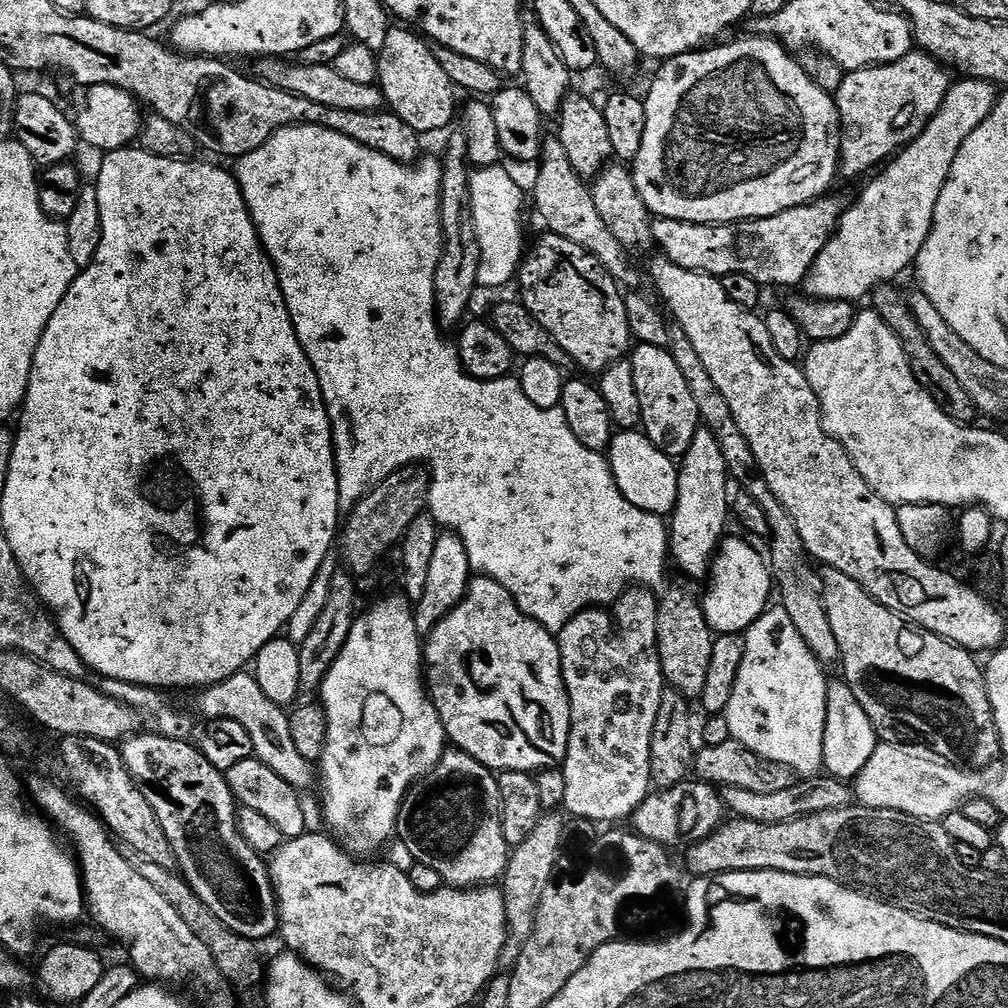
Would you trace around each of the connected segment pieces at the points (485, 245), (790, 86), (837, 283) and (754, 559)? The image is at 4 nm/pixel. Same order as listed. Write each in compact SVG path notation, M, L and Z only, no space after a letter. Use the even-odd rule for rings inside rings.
M504 166L475 169L471 173L471 178L470 194L480 239L480 259L486 265L487 275L489 272L490 275L496 276L492 280L493 286L500 288L511 280L513 283L526 255L523 224L526 192L516 185L515 178L504 169Z
M748 34L745 40L732 40L729 44L717 43L715 46L705 47L703 50L687 52L681 56L675 56L669 60L663 61L659 65L660 68L656 72L656 77L652 80L652 85L648 88L648 96L643 97L646 106L646 135L642 138L642 150L638 150L638 158L631 165L630 171L634 182L638 186L638 192L642 194L642 202L646 202L646 206L651 210L653 217L656 218L674 218L682 222L690 222L691 224L737 224L739 220L761 220L762 218L770 218L774 214L782 214L786 210L790 210L794 206L802 206L808 204L812 200L819 200L821 196L829 195L833 191L832 183L838 180L838 148L834 143L834 137L838 132L838 113L836 110L836 101L833 93L826 91L821 84L815 84L810 78L810 74L806 74L806 70L802 70L799 59L789 49L785 48L778 40L773 40L771 36L757 36Z
M991 80L957 81L949 87L942 106L938 106L938 114L930 118L918 138L887 161L867 181L869 184L861 190L860 197L845 207L835 234L822 254L818 254L803 282L807 295L817 300L860 302L878 285L895 281L895 276L915 265L922 246L926 246L942 186L950 178L950 166L954 166L962 142L986 122L998 99L997 85Z
M729 535L727 539L721 543L717 549L717 555L713 561L713 570L710 574L708 593L703 593L702 603L704 605L704 613L706 614L706 622L712 627L713 633L723 634L725 632L739 632L741 634L748 631L758 617L769 607L770 601L774 596L774 577L769 561L765 559L760 552L752 544L747 544L738 537Z

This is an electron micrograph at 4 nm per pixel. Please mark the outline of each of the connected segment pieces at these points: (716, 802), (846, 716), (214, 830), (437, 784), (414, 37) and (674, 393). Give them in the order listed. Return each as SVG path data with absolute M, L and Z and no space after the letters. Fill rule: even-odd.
M689 778L678 786L649 791L638 810L630 817L636 835L669 850L687 849L714 834L725 823L724 797L713 785L699 778Z
M843 680L829 683L827 690L826 732L823 734L825 771L836 779L853 781L876 753L880 736L853 690Z
M133 734L123 741L122 751L128 773L140 785L144 797L150 802L158 822L162 822L162 830L166 830L166 838L170 838L170 846L174 850L174 858L179 871L185 880L234 930L247 940L263 942L267 936L276 936L280 927L280 910L276 902L276 890L272 886L269 865L261 853L256 852L244 840L238 823L238 801L230 790L225 773L215 768L199 747L188 740L171 740L155 734Z
M448 750L405 798L400 807L398 836L408 844L417 861L425 861L438 870L445 885L492 886L508 869L510 855L502 834L501 806L497 773L470 754Z
M393 26L386 34L386 46L378 53L380 58L380 79L378 87L387 107L402 122L414 126L421 134L440 132L453 127L452 119L457 119L457 89L453 88L450 77L442 71L438 58L434 58L432 44L419 31L408 26Z
M637 343L631 349L630 361L633 366L635 389L641 402L641 425L644 435L667 456L684 456L686 450L690 450L690 442L694 442L694 434L697 428L701 427L702 421L698 406L690 394L690 386L686 386L686 378L682 375L682 370L678 370L678 362L674 362L667 347L659 348L642 343Z

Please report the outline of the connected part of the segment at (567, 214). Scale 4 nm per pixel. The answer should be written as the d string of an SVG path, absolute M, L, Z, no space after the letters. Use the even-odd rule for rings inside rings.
M552 134L540 147L540 158L536 172L536 185L530 188L530 196L536 199L536 212L540 220L545 224L547 231L553 236L566 238L566 242L574 242L574 246L582 246L611 274L621 289L636 290L640 284L640 272L630 264L629 255L623 246L614 238L614 233L606 230L606 222L602 222L598 210L594 207L594 194L589 181L574 170L570 157L562 146L559 135Z

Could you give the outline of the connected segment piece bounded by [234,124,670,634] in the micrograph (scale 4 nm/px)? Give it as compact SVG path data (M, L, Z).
M295 124L293 128L283 128L275 132L267 142L262 146L258 146L258 150L239 157L239 159L235 161L235 164L234 175L238 186L242 190L242 198L246 202L248 212L252 216L252 221L258 230L260 240L264 243L268 257L271 258L272 264L276 267L276 273L280 279L280 289L284 295L286 306L290 310L290 318L294 322L294 330L298 334L298 342L302 342L302 350L306 350L306 358L310 358L310 366L314 366L314 374L318 374L322 398L324 399L325 406L328 408L328 417L332 423L332 444L336 448L336 473L338 474L338 494L340 495L341 505L351 506L355 504L357 499L363 496L367 489L377 488L387 476L394 474L400 468L419 464L426 466L433 481L438 482L438 492L440 488L440 500L433 499L431 501L430 516L432 512L433 518L441 524L439 526L441 529L458 533L466 546L466 554L470 554L472 567L479 575L489 576L491 580L497 580L500 585L516 599L516 605L520 607L527 616L537 620L547 632L553 634L560 633L566 626L566 622L570 622L570 618L574 618L580 612L587 610L587 608L608 608L619 596L633 586L649 590L657 590L656 588L660 587L660 589L663 589L665 587L664 575L668 572L668 564L670 568L669 529L661 517L650 514L646 510L638 510L638 506L626 502L622 490L618 490L618 486L614 482L614 474L612 473L611 466L608 465L607 455L605 455L604 452L591 452L586 446L582 446L582 442L578 442L578 438L575 436L574 430L570 430L570 422L566 422L566 414L561 408L539 409L538 406L534 406L534 403L530 402L530 399L526 398L525 394L523 394L519 379L479 380L478 378L474 378L462 366L459 347L452 345L451 348L446 341L440 340L442 329L436 318L436 299L434 298L434 290L432 289L434 286L434 274L438 270L438 262L440 261L440 251L444 248L444 231L440 225L442 164L439 159L427 160L427 158L424 158L409 166L401 164L398 160L386 158L386 154L378 154L374 150L370 150L366 146L362 146L342 134L338 134L334 130L326 130L325 128L314 126L313 124Z

